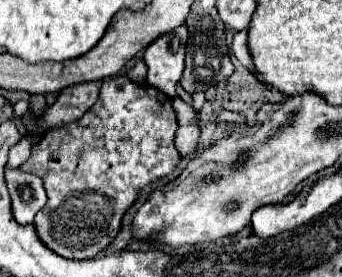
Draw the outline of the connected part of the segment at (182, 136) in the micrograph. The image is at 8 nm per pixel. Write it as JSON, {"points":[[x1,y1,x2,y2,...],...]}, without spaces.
{"points":[[189,125,189,127,179,127,175,135,175,147,181,151,181,155,191,155,197,149,199,141,199,127]]}

